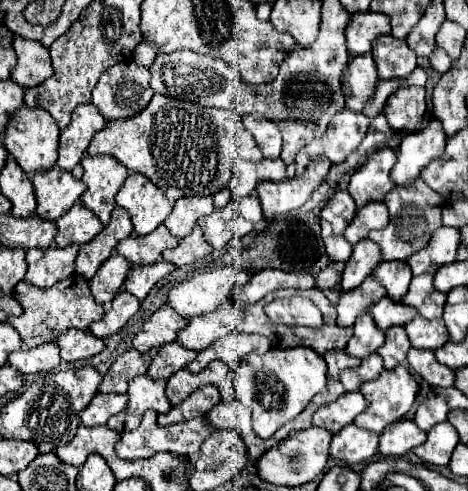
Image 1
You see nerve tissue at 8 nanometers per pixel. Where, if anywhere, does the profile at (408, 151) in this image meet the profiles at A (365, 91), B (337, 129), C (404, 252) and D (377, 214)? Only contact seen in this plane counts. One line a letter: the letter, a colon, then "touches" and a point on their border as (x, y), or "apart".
A: apart
B: apart
C: touches (409, 185)
D: apart

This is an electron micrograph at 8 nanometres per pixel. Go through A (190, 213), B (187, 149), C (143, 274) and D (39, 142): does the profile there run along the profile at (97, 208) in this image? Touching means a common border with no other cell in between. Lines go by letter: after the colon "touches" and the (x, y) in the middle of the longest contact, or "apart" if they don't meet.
A: apart
B: touches (113, 158)
C: apart
D: apart

